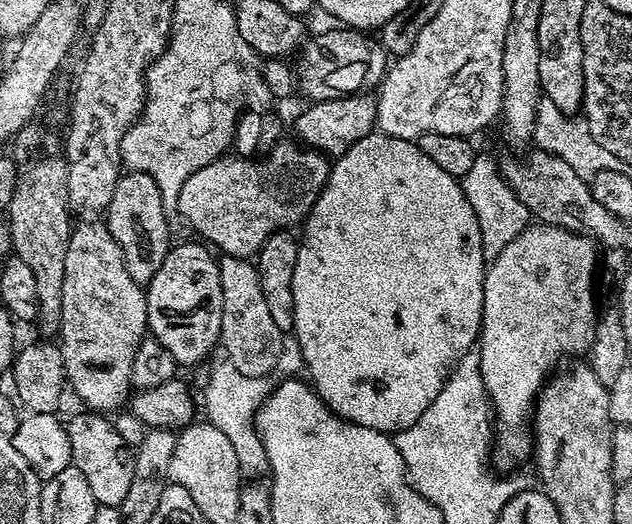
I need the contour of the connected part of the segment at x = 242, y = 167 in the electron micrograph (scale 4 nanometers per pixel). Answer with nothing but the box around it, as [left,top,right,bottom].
[174,140,329,258]

